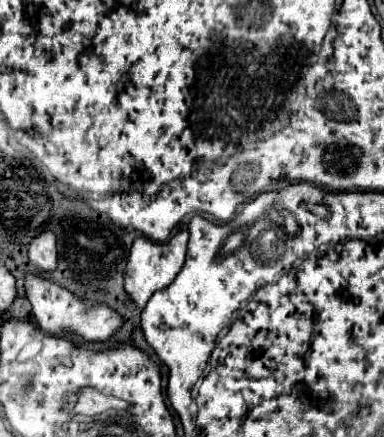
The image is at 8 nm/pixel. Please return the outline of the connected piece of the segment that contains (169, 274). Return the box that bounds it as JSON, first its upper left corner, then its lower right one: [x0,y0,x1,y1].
[125,230,189,308]

